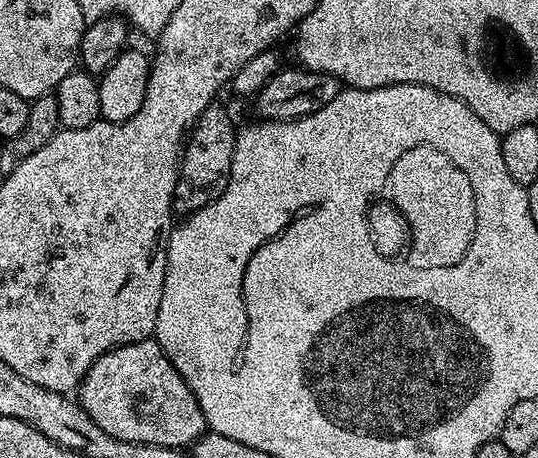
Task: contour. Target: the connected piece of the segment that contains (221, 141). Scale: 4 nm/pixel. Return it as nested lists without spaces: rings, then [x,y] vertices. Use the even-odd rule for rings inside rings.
[[[211,106],[194,125],[184,144],[182,163],[178,173],[178,191],[174,197],[174,206],[179,213],[199,212],[204,206],[218,197],[226,187],[226,179],[230,177],[236,127],[234,120],[219,106]]]

